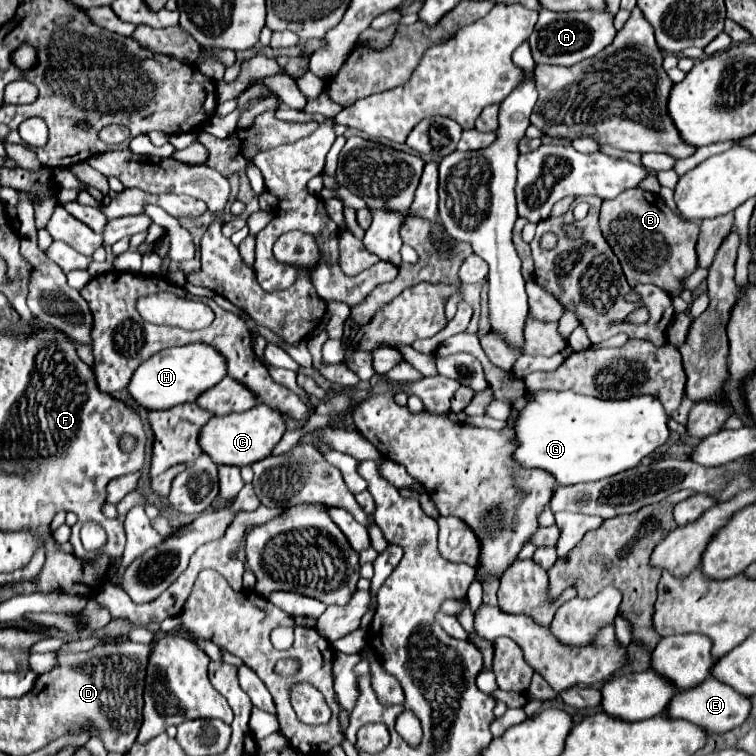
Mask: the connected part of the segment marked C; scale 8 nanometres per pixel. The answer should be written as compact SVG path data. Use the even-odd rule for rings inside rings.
M258 404L248 412L228 414L228 416L214 416L200 432L200 448L208 454L216 464L230 464L230 466L246 466L254 464L272 454L274 446L286 432L286 418L282 412Z

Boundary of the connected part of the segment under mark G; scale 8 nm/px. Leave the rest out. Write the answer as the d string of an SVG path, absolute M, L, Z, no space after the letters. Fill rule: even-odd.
M540 390L530 396L534 398L518 414L516 440L520 446L514 452L514 460L526 468L552 472L558 485L602 480L636 468L644 456L652 454L670 438L670 416L658 398L650 394L626 400L600 400L572 390Z

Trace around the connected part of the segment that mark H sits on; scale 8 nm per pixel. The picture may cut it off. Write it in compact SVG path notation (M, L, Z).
M186 344L178 348L166 348L148 358L128 384L130 396L148 410L166 410L184 402L194 402L200 394L216 386L228 372L226 356L208 344Z

